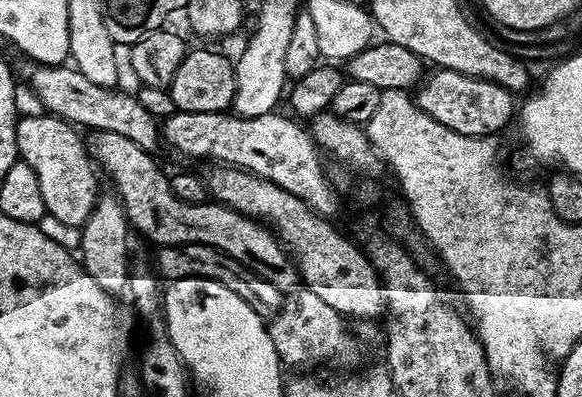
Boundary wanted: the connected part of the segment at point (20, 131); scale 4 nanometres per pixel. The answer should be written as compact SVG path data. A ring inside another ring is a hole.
M20 117L16 122L16 151L19 160L28 164L38 179L45 214L60 225L82 227L96 206L97 170L89 146L76 133L79 132L60 117Z

